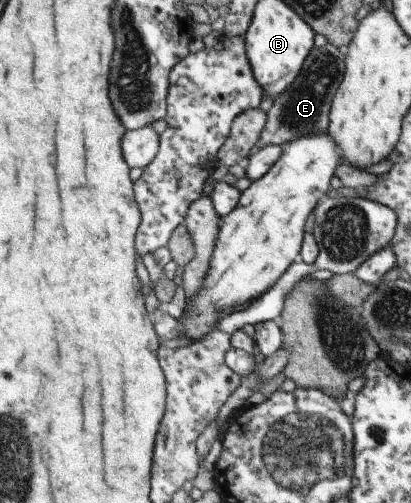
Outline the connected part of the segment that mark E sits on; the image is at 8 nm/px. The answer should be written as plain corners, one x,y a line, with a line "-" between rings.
330,42
323,47
316,47
304,63
300,76
280,93
267,112
267,124
254,152
268,145
280,145
303,139
310,133
326,133
331,121
332,101
341,87
346,72
346,51

